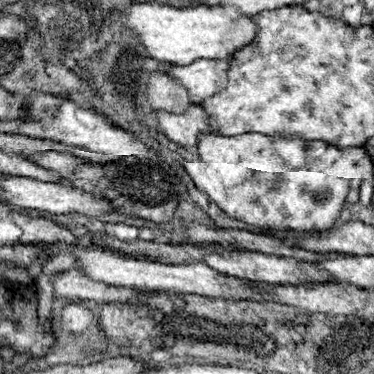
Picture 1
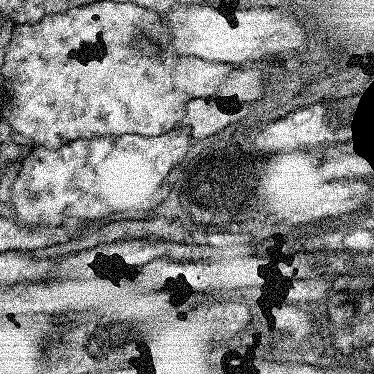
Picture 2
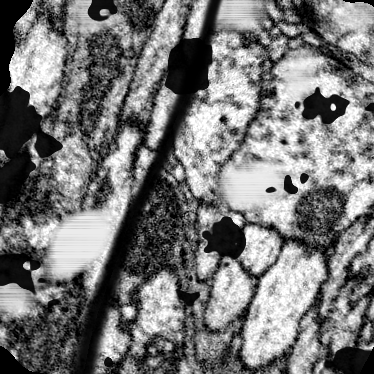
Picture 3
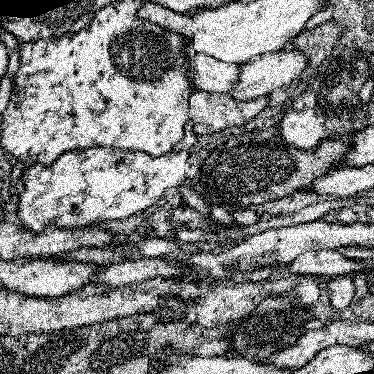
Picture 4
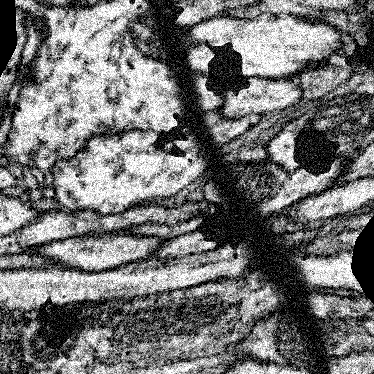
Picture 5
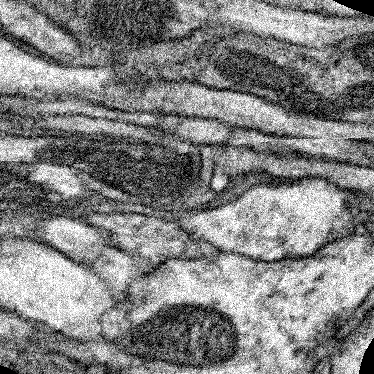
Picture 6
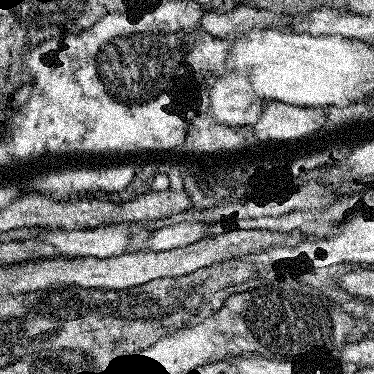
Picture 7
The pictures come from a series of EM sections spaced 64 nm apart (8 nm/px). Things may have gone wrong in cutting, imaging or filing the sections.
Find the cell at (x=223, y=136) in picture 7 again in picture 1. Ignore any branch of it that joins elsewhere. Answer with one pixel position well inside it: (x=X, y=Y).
(x=186, y=130)

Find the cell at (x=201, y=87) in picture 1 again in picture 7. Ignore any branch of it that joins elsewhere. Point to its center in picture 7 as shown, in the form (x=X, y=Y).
(x=234, y=100)

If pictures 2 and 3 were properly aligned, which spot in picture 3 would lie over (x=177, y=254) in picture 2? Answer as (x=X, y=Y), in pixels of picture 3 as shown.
(x=143, y=151)

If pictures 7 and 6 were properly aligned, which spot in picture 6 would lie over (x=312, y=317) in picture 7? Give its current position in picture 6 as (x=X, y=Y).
(x=109, y=17)

